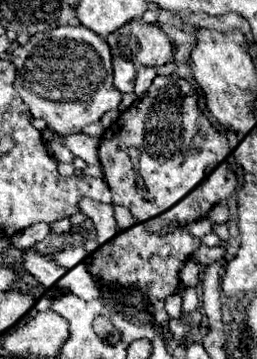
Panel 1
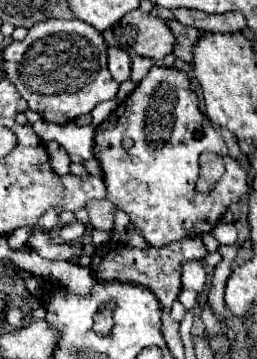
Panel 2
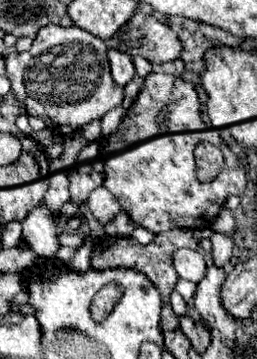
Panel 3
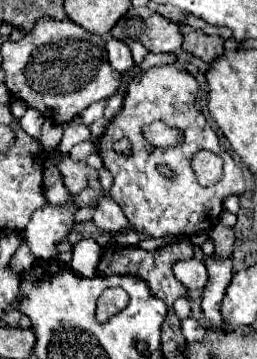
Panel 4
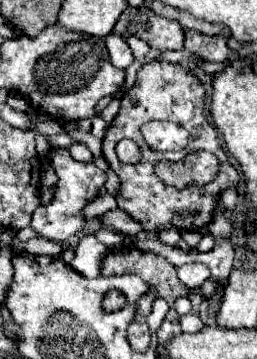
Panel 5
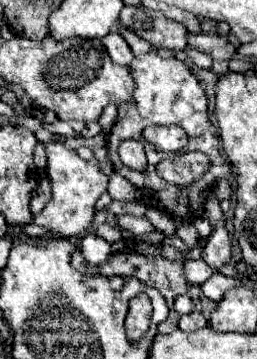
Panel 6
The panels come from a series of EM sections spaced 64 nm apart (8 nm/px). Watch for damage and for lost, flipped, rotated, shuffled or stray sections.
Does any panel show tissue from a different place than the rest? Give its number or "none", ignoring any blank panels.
none

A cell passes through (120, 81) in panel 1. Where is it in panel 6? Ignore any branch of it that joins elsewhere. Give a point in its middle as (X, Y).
(118, 47)

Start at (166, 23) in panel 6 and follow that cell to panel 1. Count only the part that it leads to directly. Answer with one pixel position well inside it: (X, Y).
(146, 45)

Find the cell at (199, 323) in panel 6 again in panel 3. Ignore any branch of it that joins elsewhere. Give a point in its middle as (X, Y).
(199, 336)

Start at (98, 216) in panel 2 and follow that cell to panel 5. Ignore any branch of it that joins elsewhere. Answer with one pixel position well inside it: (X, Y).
(120, 222)

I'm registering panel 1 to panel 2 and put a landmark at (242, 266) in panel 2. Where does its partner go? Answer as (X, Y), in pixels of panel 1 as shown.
(237, 259)

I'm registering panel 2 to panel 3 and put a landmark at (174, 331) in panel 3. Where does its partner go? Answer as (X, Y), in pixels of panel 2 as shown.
(176, 338)

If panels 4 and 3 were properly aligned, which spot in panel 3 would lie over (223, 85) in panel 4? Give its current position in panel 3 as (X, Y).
(226, 94)

